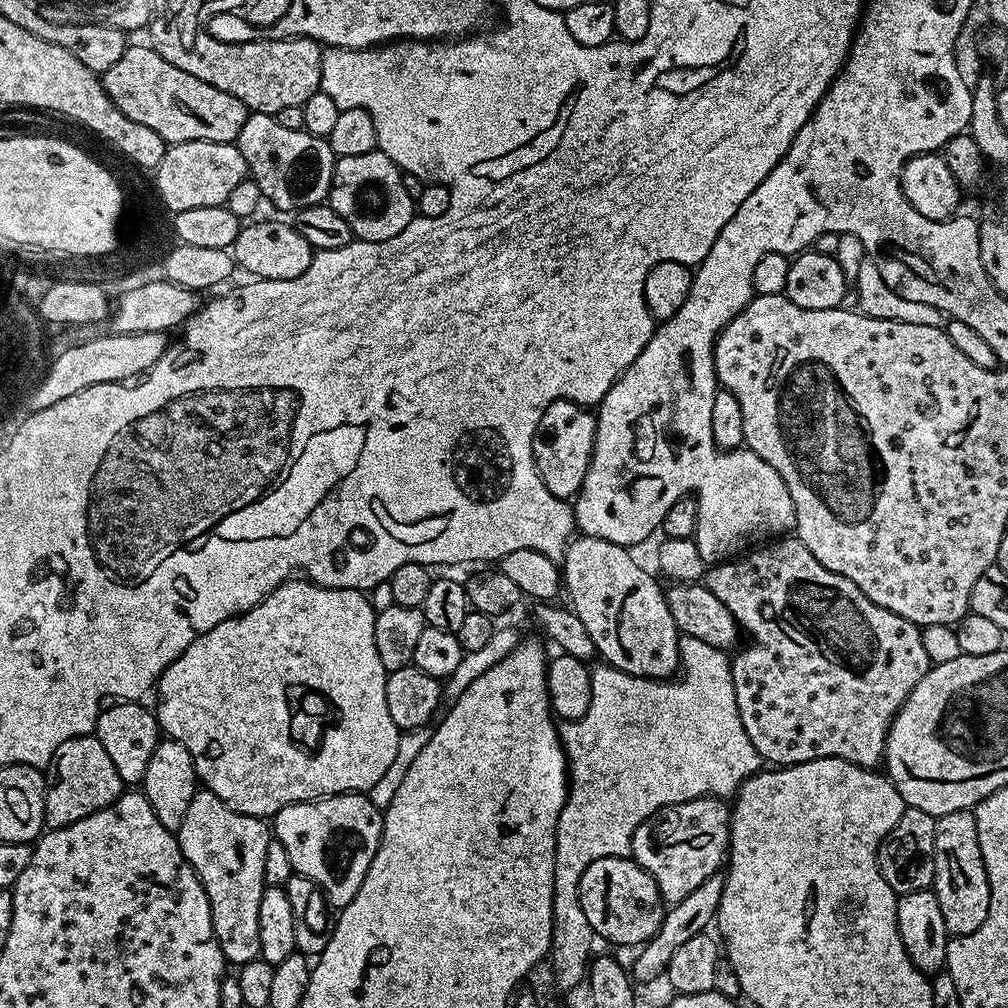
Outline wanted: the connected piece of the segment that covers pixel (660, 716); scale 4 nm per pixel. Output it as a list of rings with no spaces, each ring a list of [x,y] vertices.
[[[681,635],[680,668],[682,675],[679,678],[653,680],[650,676],[635,676],[607,662],[600,662],[597,668],[591,669],[590,710],[582,714],[582,718],[566,720],[559,725],[560,742],[568,758],[570,783],[568,801],[558,818],[556,831],[550,963],[556,973],[556,987],[561,993],[567,994],[571,988],[585,983],[593,955],[592,943],[598,940],[580,905],[580,879],[586,866],[590,866],[590,862],[598,862],[598,858],[631,857],[634,830],[658,810],[671,804],[697,800],[700,796],[735,797],[745,780],[761,771],[758,750],[754,750],[754,742],[746,738],[746,730],[738,714],[729,653],[723,648],[706,646],[706,642],[698,638]]]

